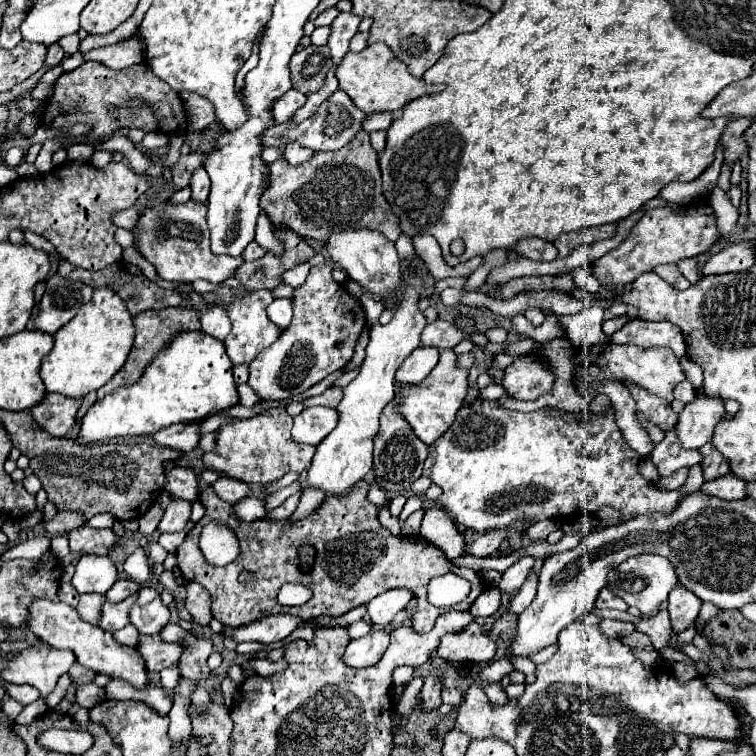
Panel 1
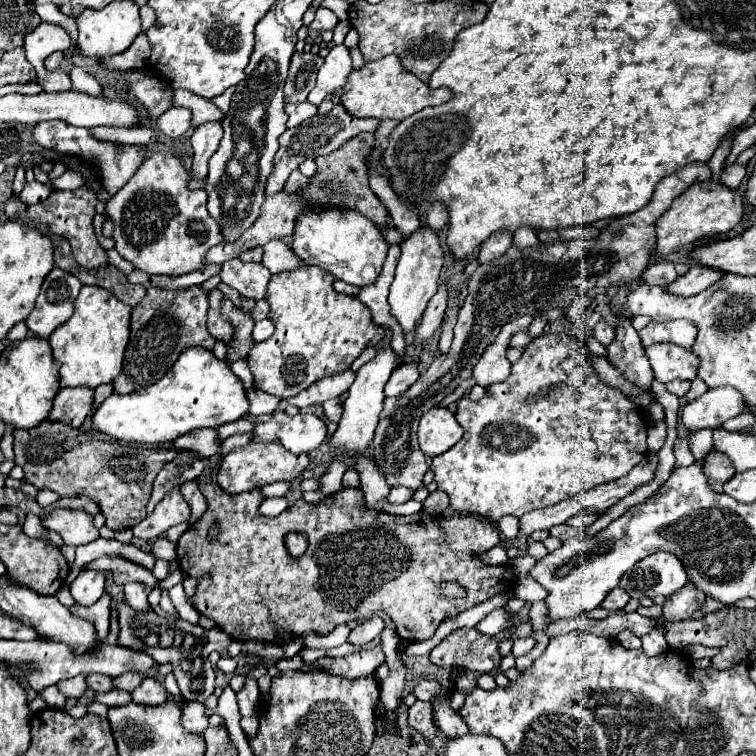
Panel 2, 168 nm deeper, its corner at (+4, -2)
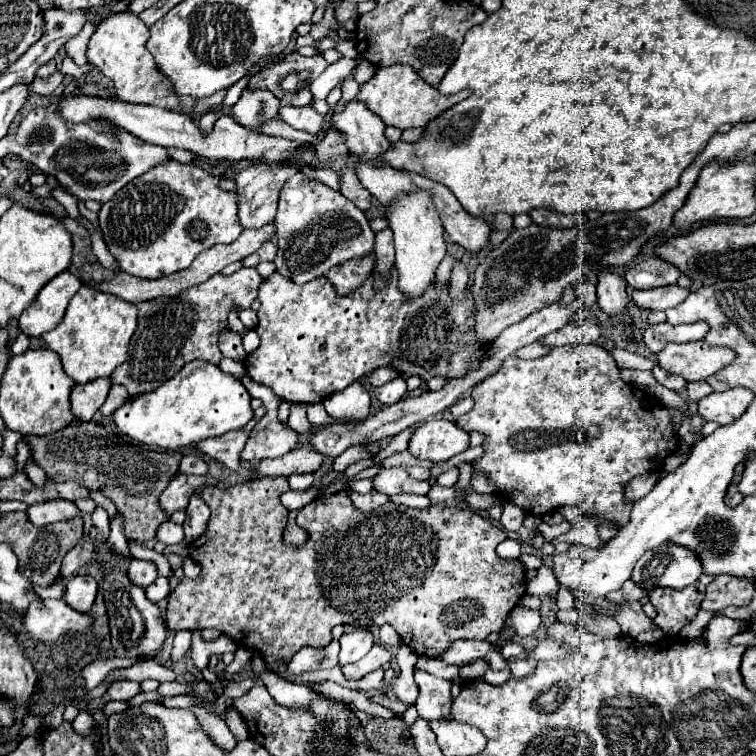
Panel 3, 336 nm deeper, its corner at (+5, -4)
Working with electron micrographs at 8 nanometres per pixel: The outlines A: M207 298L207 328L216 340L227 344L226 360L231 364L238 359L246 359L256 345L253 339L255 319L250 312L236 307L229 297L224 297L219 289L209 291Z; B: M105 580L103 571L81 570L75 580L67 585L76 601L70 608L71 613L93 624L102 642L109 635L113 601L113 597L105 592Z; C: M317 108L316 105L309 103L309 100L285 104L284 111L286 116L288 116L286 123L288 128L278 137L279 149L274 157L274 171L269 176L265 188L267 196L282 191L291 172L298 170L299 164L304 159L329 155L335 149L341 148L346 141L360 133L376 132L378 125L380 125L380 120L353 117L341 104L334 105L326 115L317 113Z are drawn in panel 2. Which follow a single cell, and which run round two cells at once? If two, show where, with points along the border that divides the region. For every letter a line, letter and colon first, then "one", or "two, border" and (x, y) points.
A: two, border (223, 296), (219, 302), (219, 313), (231, 328), (228, 344)
B: two, border (105, 592), (91, 604), (76, 603)
C: two, border (316, 114), (302, 121), (288, 128)

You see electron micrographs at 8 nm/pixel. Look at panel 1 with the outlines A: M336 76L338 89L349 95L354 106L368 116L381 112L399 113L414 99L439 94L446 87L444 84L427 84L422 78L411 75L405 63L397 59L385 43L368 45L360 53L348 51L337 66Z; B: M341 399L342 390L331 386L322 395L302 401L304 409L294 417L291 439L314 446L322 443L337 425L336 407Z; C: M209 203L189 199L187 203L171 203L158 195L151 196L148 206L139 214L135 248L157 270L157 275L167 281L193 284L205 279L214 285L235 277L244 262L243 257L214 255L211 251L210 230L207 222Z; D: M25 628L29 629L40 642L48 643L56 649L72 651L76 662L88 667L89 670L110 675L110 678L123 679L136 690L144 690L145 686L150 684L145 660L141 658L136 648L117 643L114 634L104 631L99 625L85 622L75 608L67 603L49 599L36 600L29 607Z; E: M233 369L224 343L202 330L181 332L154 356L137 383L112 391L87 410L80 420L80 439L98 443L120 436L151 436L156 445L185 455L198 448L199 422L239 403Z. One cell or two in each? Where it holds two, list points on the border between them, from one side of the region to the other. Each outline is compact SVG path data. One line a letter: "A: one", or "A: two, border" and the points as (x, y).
A: one
B: two, border (304, 408), (309, 405), (328, 405), (335, 409)
C: one
D: one
E: two, border (198, 422), (174, 423), (161, 428), (151, 436)

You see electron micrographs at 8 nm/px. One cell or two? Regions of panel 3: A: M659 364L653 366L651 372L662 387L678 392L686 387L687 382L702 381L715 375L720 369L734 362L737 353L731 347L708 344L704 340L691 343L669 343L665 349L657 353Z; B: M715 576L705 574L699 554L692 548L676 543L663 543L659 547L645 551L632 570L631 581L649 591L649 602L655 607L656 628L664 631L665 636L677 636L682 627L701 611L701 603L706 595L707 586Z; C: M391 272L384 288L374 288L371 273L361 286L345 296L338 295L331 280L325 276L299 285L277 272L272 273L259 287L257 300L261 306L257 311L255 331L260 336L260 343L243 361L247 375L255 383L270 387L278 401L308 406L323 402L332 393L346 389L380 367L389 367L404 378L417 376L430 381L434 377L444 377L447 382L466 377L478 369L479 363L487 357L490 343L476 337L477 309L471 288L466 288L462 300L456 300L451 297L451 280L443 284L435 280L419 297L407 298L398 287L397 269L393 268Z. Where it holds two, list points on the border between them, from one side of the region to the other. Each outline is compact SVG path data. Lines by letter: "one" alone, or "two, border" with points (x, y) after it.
A: two, border (658, 365), (679, 374), (687, 381)
B: two, border (704, 574), (682, 588), (673, 589), (668, 586), (658, 586), (649, 591)
C: one

